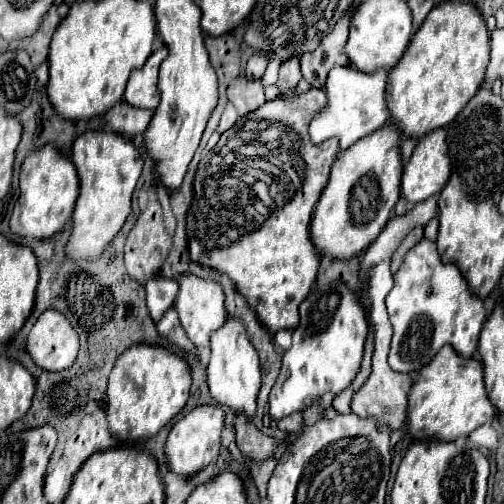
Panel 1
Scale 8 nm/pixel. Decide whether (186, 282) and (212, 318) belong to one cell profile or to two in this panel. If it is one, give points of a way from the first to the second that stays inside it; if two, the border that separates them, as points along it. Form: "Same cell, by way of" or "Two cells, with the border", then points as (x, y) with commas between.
Same cell, by way of (197, 301)

